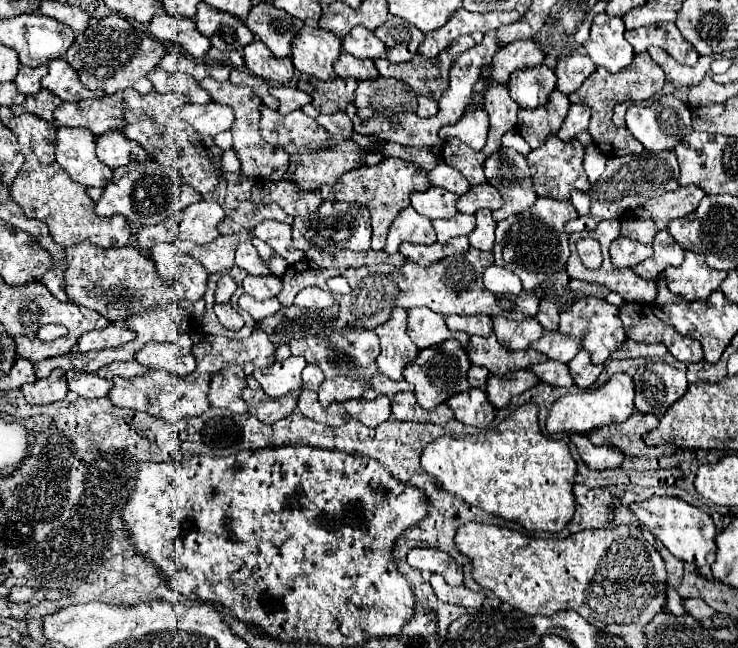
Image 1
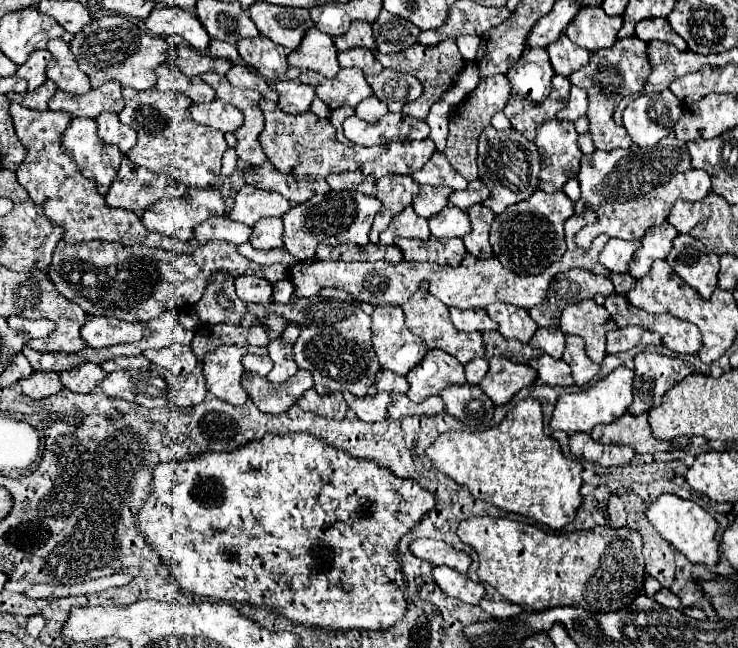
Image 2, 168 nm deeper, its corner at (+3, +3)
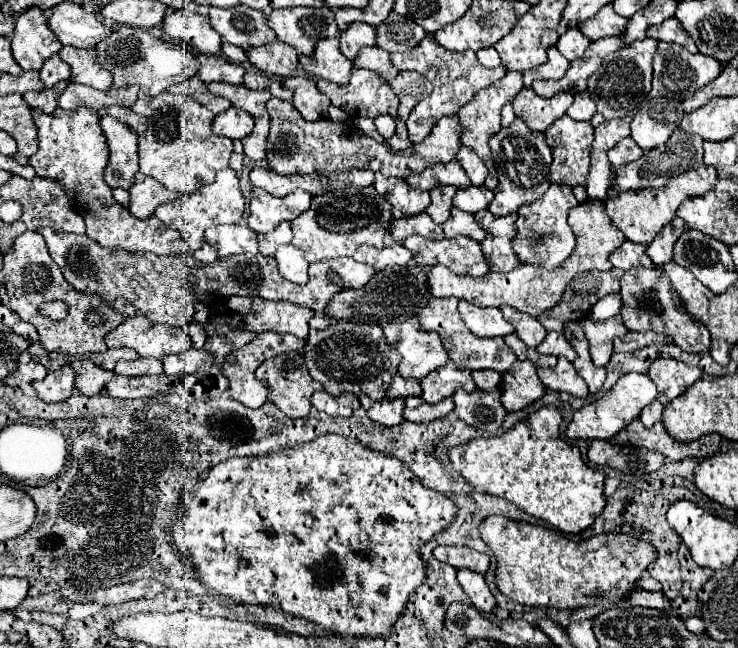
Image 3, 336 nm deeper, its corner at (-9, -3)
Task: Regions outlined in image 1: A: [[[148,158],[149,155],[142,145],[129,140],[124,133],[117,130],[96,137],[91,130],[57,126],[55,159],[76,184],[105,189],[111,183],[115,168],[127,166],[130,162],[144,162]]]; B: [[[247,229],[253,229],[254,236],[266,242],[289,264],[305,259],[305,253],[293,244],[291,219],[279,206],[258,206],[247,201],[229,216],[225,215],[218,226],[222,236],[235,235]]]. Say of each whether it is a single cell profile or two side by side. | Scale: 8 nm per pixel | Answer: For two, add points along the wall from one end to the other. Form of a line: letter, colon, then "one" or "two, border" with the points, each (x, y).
A: two, border (96, 137), (96, 157), (113, 170)
B: two, border (290, 222), (267, 218), (260, 221), (253, 229)

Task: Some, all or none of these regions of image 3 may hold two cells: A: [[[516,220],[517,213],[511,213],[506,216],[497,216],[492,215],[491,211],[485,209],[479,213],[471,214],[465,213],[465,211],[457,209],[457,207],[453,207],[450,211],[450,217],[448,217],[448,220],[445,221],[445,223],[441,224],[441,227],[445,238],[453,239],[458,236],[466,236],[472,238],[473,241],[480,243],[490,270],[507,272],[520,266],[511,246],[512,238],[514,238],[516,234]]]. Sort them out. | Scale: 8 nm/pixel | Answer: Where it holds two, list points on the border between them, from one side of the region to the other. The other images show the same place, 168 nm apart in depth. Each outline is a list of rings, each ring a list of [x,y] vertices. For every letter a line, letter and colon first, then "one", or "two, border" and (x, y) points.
A: two, border (474, 214), (475, 222), (484, 232), (481, 243)

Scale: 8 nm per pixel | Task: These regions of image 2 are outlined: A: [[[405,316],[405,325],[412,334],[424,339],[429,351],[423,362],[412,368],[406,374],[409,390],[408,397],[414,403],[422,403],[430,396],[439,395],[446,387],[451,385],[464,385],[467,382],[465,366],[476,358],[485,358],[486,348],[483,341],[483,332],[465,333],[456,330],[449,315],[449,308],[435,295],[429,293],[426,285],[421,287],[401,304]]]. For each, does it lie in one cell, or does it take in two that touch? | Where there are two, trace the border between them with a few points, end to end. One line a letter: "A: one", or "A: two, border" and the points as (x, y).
A: two, border (429, 349), (441, 348), (464, 366)

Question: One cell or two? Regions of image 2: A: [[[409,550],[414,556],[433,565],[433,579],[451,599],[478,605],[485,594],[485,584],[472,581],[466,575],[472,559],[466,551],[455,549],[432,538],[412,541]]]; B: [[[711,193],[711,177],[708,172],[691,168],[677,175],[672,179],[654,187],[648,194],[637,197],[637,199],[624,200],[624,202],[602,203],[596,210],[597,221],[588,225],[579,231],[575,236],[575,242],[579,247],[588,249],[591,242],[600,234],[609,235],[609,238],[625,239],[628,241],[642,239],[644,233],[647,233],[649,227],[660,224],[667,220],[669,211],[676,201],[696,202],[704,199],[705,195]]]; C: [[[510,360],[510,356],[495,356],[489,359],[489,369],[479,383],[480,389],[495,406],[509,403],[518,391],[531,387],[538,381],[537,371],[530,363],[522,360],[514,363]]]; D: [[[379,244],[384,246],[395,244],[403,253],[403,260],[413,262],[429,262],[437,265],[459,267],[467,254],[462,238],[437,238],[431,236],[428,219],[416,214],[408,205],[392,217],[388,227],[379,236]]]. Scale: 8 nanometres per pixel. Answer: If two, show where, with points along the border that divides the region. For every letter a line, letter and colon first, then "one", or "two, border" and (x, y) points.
A: two, border (433, 566), (446, 564), (465, 574)
B: one
C: one
D: two, border (430, 236), (426, 239), (398, 236), (393, 241), (394, 243)

